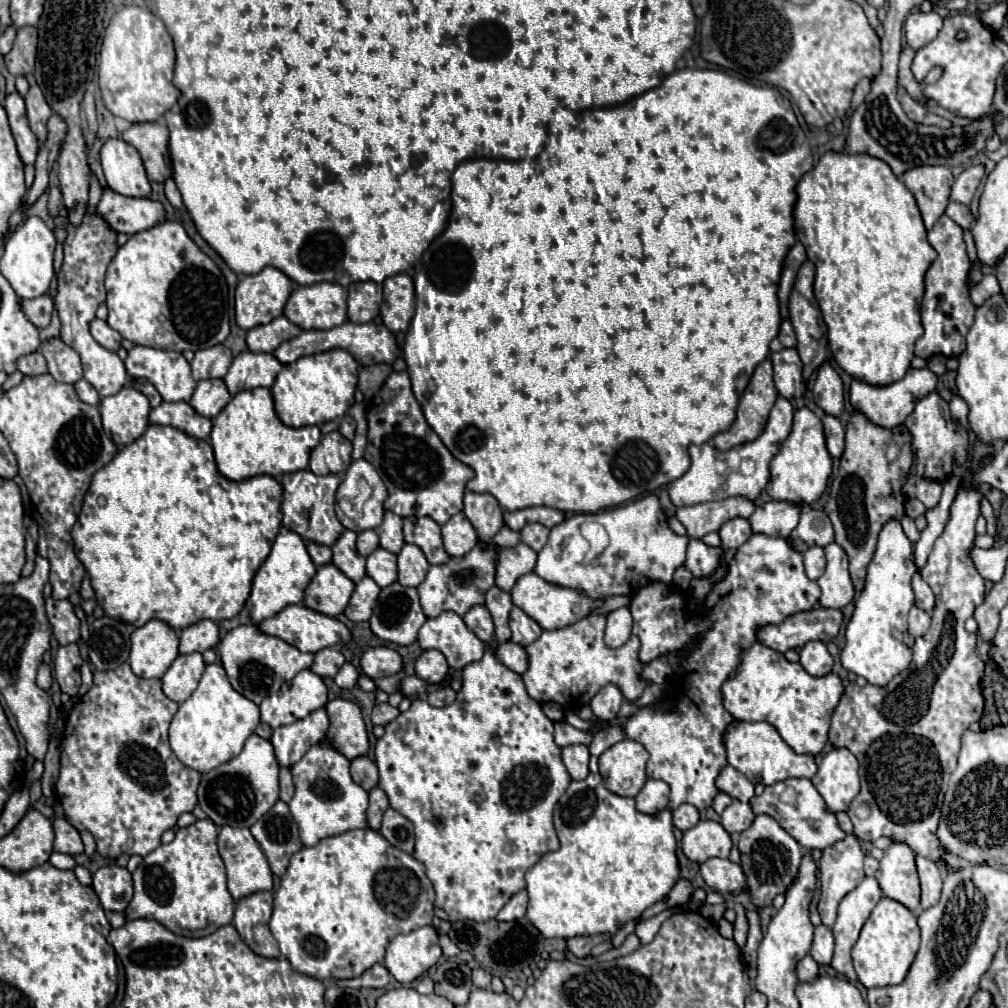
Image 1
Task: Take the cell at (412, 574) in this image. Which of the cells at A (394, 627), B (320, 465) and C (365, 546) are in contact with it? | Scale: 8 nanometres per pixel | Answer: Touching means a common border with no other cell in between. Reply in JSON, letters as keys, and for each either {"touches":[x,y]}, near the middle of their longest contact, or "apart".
{"A":{"touches":[405,585]},"B":"apart","C":"apart"}

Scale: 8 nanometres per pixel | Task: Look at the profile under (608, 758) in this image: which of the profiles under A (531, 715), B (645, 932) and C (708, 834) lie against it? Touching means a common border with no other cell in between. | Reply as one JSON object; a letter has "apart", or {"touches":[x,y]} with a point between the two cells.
{"A":"apart","B":"apart","C":"apart"}

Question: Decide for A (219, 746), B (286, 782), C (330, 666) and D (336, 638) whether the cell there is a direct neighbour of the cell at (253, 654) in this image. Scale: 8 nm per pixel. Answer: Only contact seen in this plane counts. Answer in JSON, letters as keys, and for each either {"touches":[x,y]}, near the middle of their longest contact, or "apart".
{"A":{"touches":[233,687]},"B":"apart","C":{"touches":[312,661]},"D":{"touches":[284,641]}}

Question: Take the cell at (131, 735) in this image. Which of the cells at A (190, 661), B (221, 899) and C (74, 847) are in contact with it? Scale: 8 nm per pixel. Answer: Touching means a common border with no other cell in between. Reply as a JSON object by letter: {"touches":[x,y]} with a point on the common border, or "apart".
{"A":{"touches":[167,695]},"B":{"touches":[152,849]},"C":{"touches":[71,824]}}

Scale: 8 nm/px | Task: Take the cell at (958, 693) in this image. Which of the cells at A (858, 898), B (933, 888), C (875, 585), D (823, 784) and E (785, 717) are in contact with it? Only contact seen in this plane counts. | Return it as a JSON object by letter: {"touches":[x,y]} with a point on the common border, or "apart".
{"A":"apart","B":{"touches":[930,859]},"C":{"touches":[899,672]},"D":{"touches":[858,770]},"E":{"touches":[833,712]}}

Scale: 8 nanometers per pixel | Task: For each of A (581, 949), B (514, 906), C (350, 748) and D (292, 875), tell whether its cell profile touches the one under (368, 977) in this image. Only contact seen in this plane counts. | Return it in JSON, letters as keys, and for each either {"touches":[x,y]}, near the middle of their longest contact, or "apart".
{"A":"apart","B":"apart","C":"apart","D":{"touches":[361,974]}}

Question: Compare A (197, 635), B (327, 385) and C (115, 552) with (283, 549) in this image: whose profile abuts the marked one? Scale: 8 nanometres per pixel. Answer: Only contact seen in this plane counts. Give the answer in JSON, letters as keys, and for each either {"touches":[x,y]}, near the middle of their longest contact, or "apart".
{"A":"apart","B":"apart","C":{"touches":[259,567]}}

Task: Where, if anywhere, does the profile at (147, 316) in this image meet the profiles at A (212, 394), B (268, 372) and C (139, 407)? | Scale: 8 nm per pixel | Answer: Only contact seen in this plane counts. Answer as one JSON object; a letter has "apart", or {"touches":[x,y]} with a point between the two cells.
{"A":"apart","B":"apart","C":"apart"}

